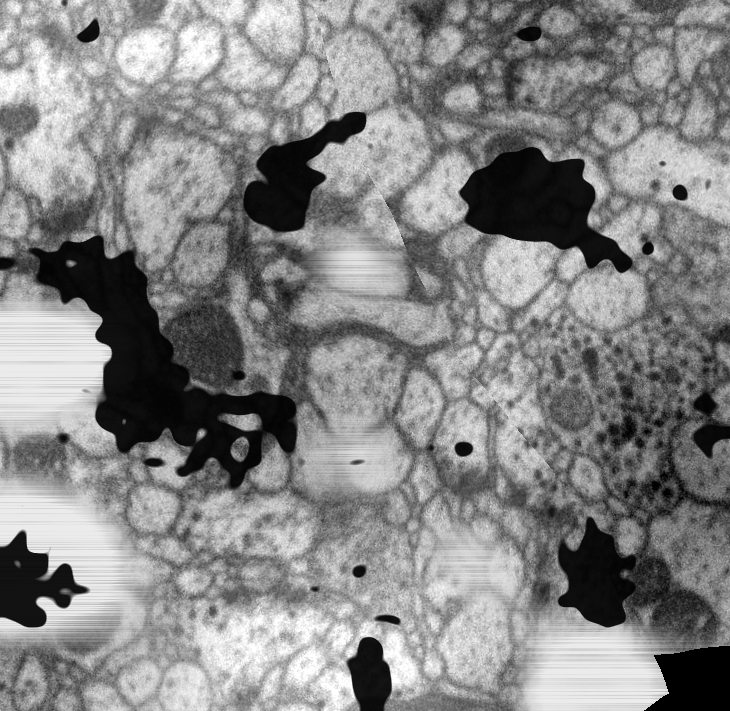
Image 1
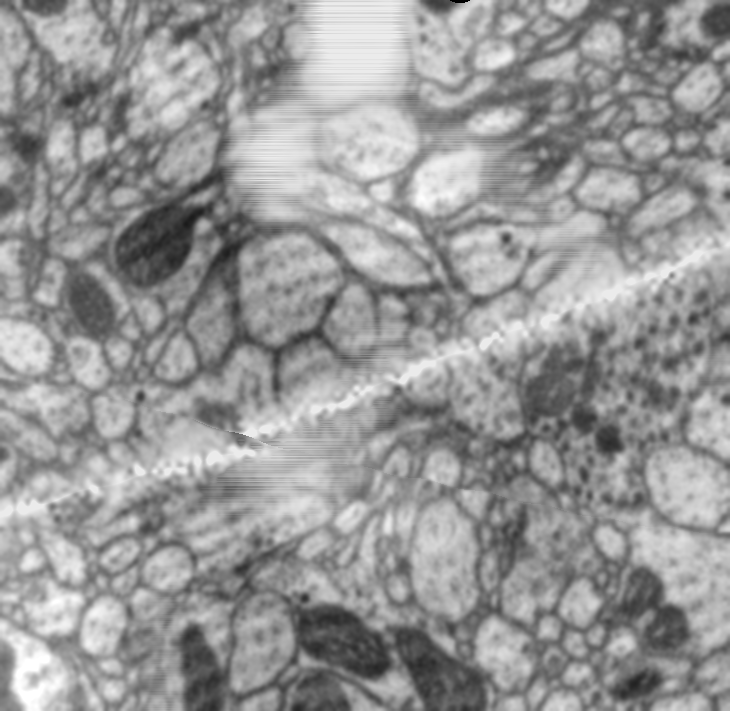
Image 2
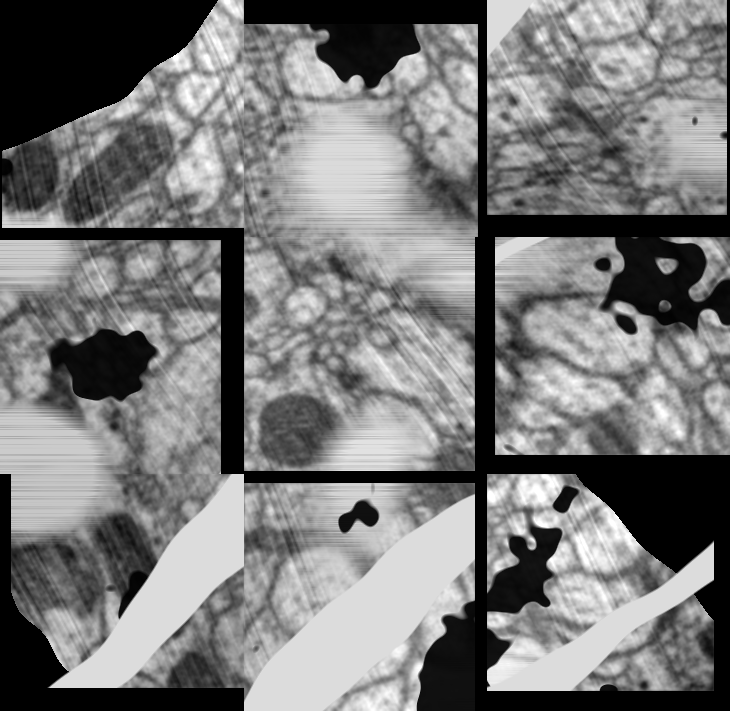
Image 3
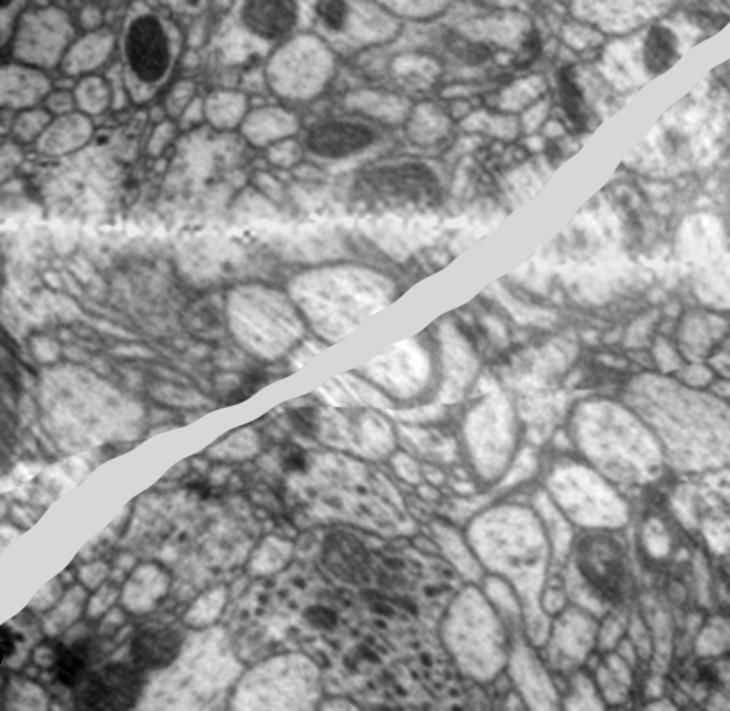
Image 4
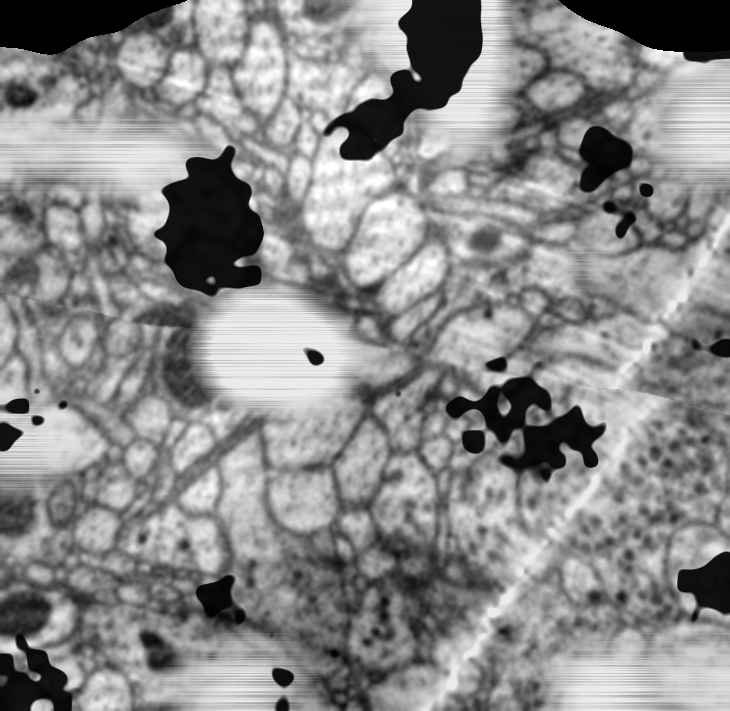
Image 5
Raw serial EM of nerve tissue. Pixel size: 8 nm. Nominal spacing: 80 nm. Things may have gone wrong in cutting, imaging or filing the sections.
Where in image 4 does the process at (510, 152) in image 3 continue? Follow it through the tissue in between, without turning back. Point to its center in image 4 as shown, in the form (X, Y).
(235, 441)

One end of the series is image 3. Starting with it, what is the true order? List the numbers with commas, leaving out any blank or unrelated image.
3, 5, 1, 4, 2

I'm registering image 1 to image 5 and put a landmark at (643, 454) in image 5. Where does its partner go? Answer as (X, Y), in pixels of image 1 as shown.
(636, 367)

